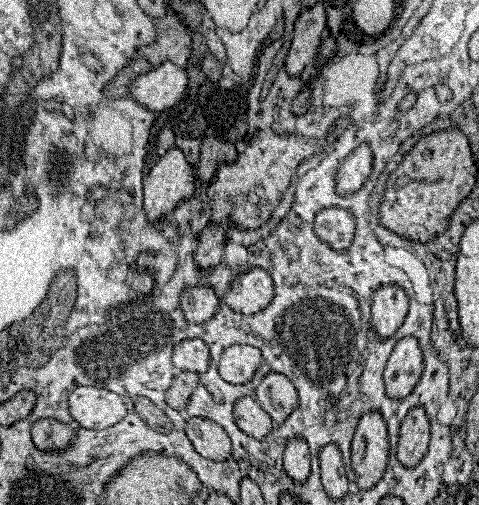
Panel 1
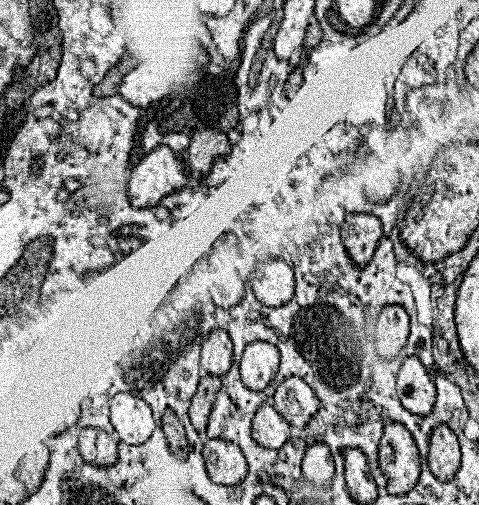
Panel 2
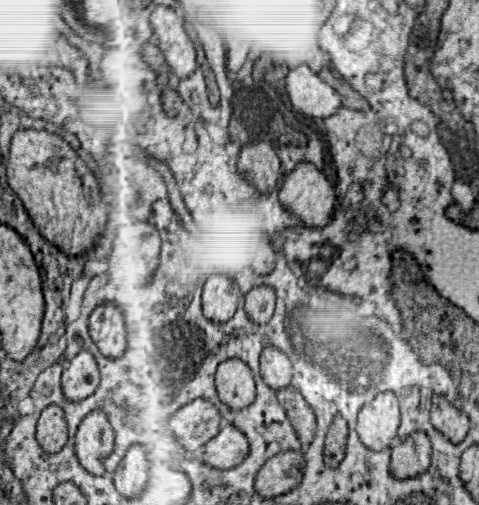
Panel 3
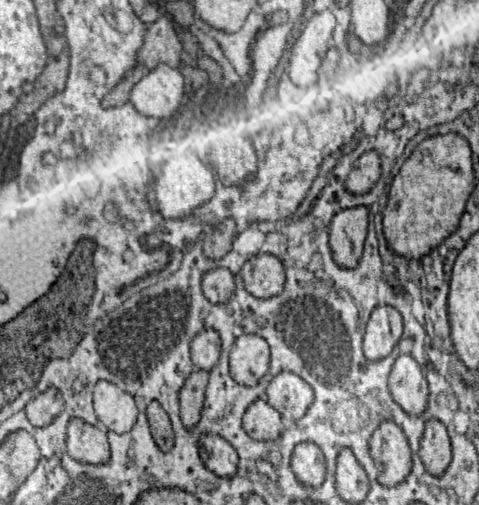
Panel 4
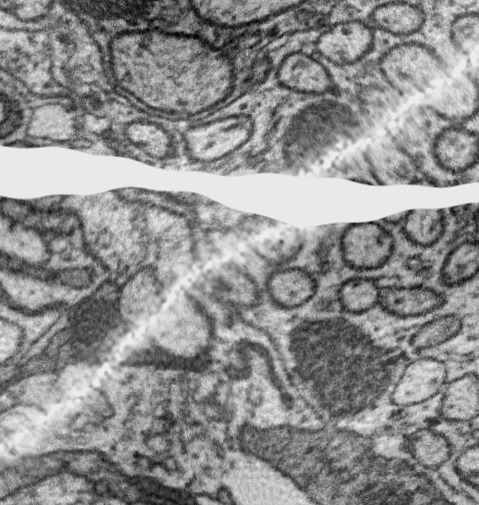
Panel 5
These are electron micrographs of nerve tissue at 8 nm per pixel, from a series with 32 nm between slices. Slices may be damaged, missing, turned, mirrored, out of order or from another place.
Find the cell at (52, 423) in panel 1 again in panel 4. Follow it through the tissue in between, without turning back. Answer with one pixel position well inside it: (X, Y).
(87, 444)

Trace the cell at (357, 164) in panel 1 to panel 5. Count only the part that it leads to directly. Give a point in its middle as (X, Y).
(154, 138)

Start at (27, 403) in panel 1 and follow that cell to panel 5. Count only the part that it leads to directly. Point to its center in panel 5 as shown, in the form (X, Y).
(432, 450)

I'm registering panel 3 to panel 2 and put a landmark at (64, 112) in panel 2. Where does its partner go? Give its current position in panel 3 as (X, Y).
(398, 126)

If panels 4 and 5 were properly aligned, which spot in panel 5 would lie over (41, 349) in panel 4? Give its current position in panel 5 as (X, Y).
(355, 471)

